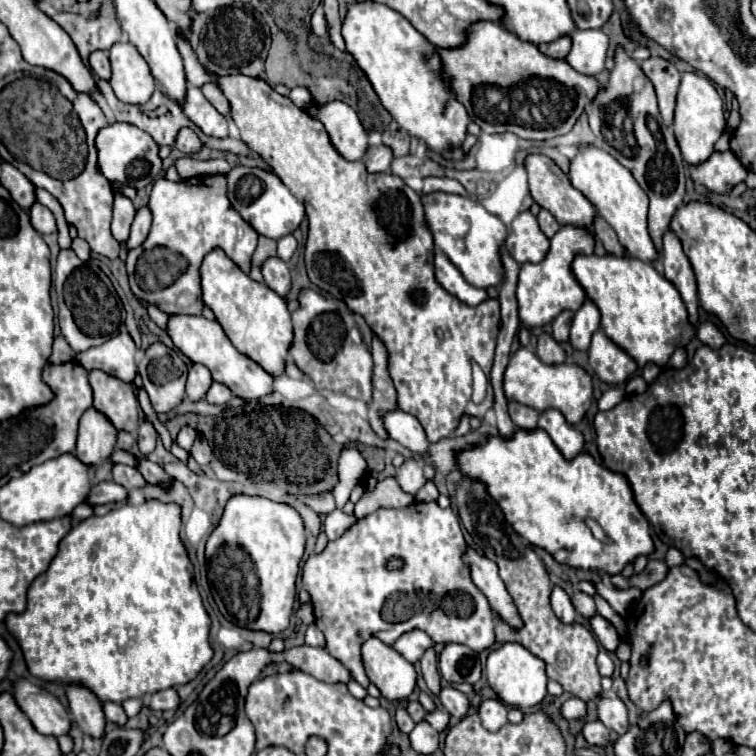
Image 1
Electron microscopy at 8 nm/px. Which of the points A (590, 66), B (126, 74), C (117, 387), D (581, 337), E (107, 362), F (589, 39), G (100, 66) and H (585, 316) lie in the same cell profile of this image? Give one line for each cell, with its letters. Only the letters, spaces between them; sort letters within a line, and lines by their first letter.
A F
B
C
D H
E
G

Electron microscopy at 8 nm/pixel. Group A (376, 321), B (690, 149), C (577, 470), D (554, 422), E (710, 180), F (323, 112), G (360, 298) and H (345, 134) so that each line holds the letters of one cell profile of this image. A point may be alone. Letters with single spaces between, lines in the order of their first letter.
A G
B
C
D
E
F H

